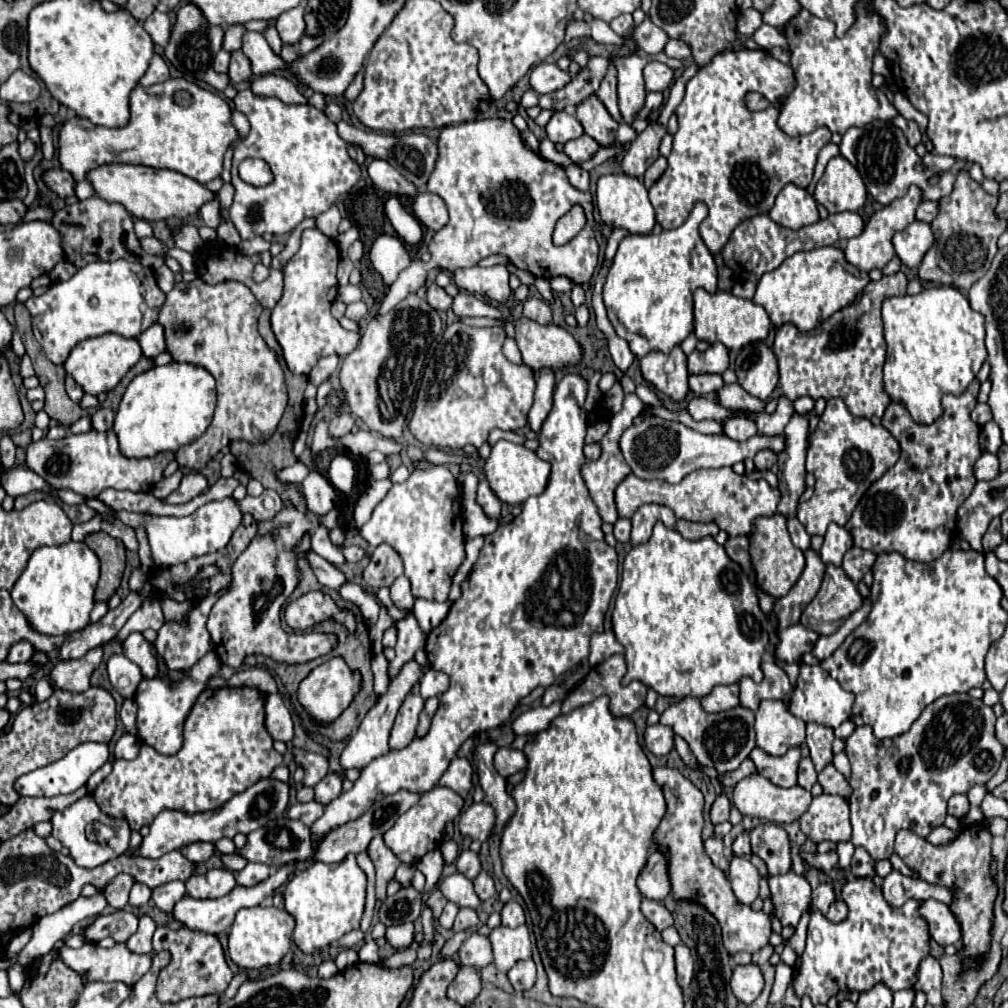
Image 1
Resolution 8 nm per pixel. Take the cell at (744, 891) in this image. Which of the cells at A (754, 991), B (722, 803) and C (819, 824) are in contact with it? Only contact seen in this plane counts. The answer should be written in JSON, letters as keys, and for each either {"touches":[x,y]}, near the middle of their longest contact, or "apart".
{"A":"apart","B":"apart","C":"apart"}

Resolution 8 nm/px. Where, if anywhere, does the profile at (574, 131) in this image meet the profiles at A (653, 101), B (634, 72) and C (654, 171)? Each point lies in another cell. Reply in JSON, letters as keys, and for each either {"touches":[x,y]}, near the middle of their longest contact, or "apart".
{"A":"apart","B":"apart","C":"apart"}

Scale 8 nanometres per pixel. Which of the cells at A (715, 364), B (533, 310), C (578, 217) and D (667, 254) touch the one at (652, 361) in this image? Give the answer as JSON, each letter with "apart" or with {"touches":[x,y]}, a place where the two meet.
{"A":{"touches":[686,366]},"B":"apart","C":"apart","D":{"touches":[660,352]}}

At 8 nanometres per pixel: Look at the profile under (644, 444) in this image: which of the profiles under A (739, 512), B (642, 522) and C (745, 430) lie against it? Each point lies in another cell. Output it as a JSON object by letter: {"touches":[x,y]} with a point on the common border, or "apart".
{"A":{"touches":[682,479]},"B":"apart","C":{"touches":[738,440]}}

